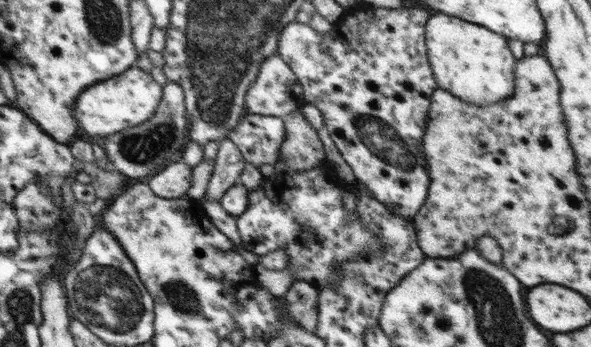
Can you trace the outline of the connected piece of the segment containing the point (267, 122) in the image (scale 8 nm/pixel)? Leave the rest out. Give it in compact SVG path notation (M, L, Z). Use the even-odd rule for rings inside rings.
M246 113L227 138L238 146L246 162L256 167L262 163L274 165L285 139L284 121L276 116Z

